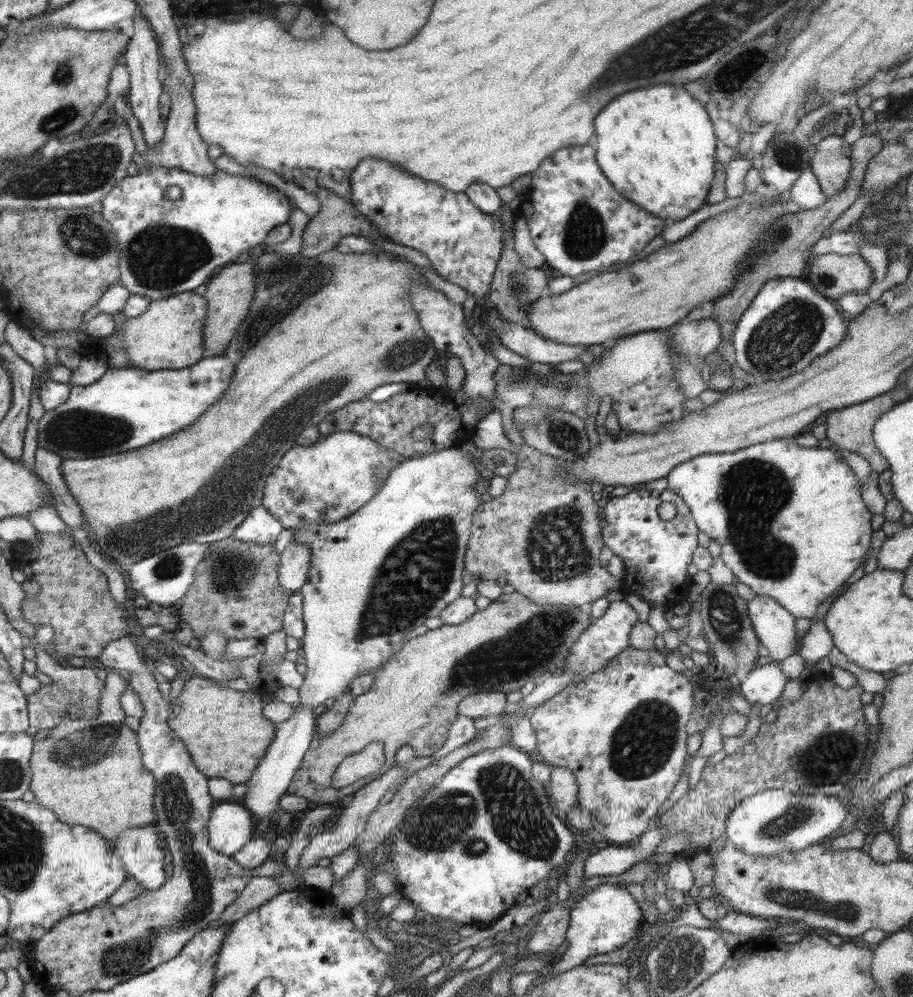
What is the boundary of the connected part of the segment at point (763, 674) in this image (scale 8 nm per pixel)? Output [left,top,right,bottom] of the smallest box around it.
[739,661,787,711]

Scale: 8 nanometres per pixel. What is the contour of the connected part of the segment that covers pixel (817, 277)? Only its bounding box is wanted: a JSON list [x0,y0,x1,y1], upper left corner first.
[803,253,873,300]

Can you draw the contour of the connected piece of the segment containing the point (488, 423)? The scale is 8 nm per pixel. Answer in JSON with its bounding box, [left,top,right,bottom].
[471,409,512,450]

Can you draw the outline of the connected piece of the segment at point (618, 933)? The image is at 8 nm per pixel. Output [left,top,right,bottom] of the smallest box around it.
[544,883,643,977]

